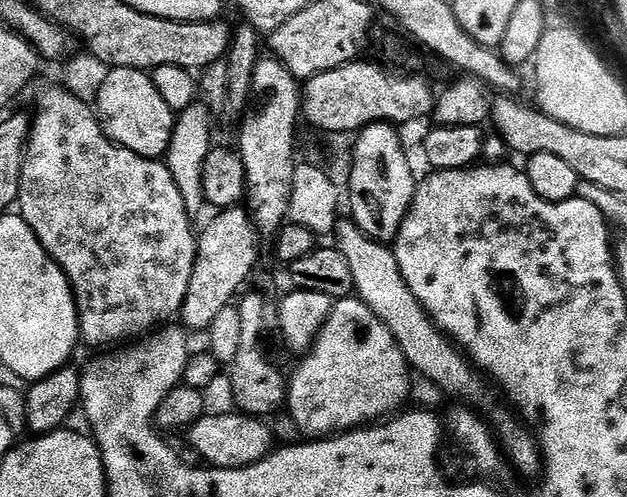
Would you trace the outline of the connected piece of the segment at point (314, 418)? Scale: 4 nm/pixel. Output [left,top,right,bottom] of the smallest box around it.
[286,297,412,437]

